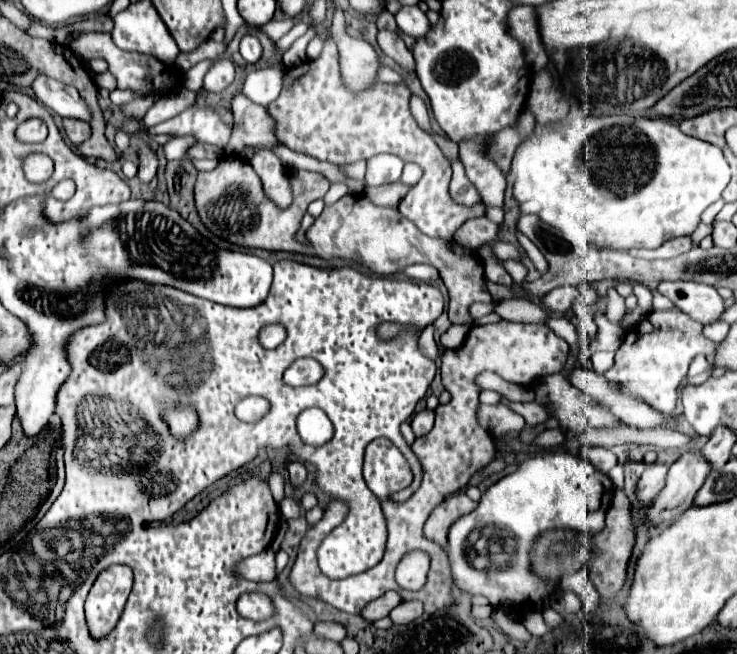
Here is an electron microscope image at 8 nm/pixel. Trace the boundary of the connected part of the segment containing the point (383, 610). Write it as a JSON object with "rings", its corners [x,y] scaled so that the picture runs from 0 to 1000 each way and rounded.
{"rings":[[[524,904],[518,913],[513,913],[507,922],[502,922],[497,931],[491,931],[491,943],[499,950],[510,950],[524,943],[537,925],[543,925],[543,910],[537,904]]]}

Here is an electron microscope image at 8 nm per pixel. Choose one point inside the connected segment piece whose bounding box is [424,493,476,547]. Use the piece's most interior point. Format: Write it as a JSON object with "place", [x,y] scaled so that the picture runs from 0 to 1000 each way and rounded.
{"place":[617,774]}

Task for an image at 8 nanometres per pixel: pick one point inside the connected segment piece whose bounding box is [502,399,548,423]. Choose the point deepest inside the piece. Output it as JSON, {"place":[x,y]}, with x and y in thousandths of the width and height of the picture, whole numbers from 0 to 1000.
{"place":[725,628]}

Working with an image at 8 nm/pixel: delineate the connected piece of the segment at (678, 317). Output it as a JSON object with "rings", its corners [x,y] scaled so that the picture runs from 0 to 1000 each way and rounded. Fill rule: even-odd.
{"rings":[[[887,472],[849,509],[847,524],[836,537],[833,558],[820,570],[820,576],[828,586],[836,586],[847,604],[863,604],[890,628],[912,631],[917,595],[928,583],[936,552],[950,540],[966,543],[972,534],[972,524],[958,518],[953,503],[953,494],[936,488],[923,472]]]}

